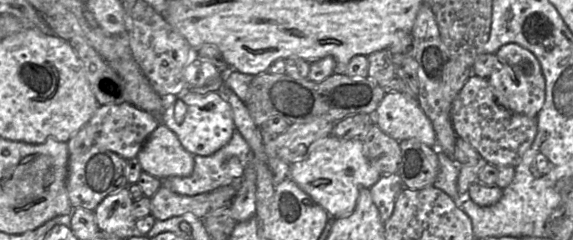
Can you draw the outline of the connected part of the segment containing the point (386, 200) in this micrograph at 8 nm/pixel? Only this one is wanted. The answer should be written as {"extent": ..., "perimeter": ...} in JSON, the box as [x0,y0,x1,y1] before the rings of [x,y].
{"extent":[370,173,404,223],"perimeter":[[[398,173],[382,175],[379,181],[370,188],[372,200],[378,208],[383,223],[391,217],[396,199],[404,188]]]}

